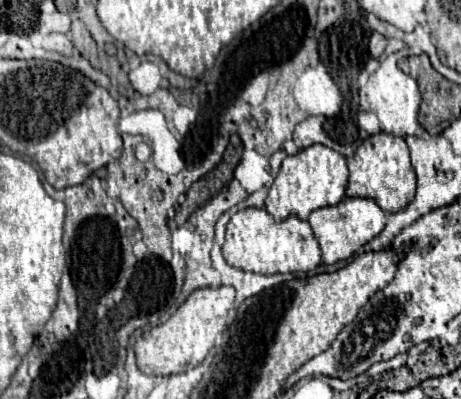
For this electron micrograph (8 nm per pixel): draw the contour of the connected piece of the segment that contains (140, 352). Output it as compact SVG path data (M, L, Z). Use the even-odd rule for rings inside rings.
M220 286L218 290L200 288L194 290L186 302L160 326L144 332L136 344L136 364L142 374L148 376L172 376L202 364L206 354L216 342L216 336L226 328L226 314L234 304L234 290L230 286Z

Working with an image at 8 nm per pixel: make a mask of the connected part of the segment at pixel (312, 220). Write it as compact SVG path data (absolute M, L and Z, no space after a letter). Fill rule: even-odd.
M344 198L338 206L326 206L318 208L310 214L308 224L312 226L312 232L320 244L322 250L322 262L334 264L340 260L348 260L352 254L356 254L364 244L368 244L372 238L376 238L386 224L386 212L380 210L380 206L374 200L368 198Z

